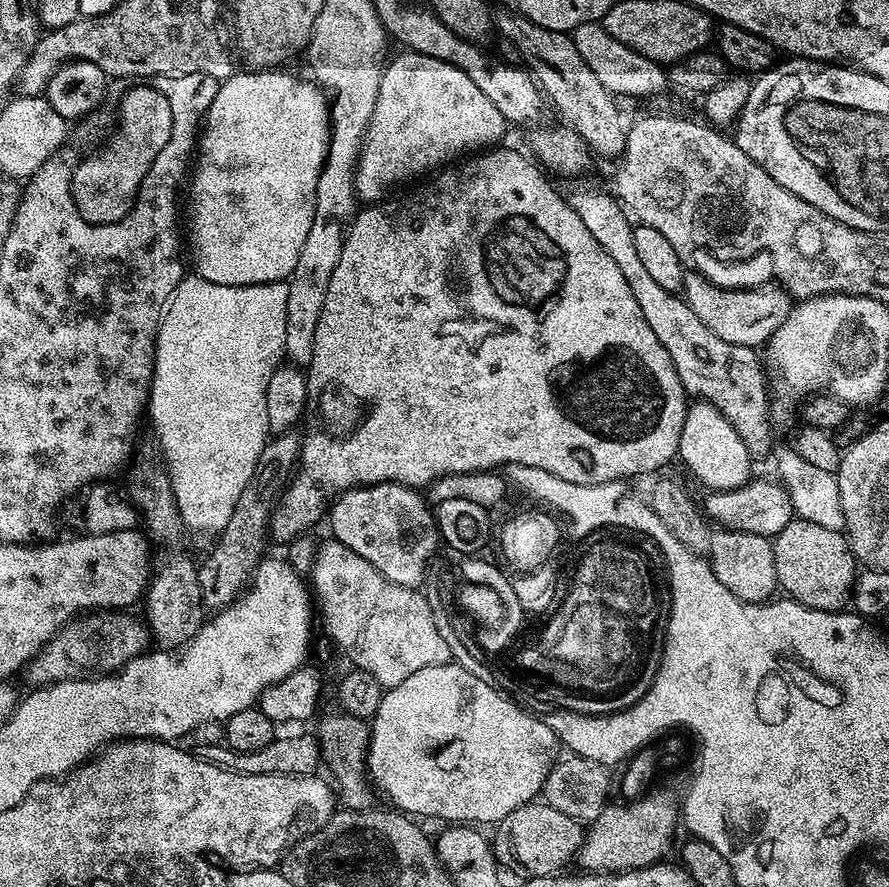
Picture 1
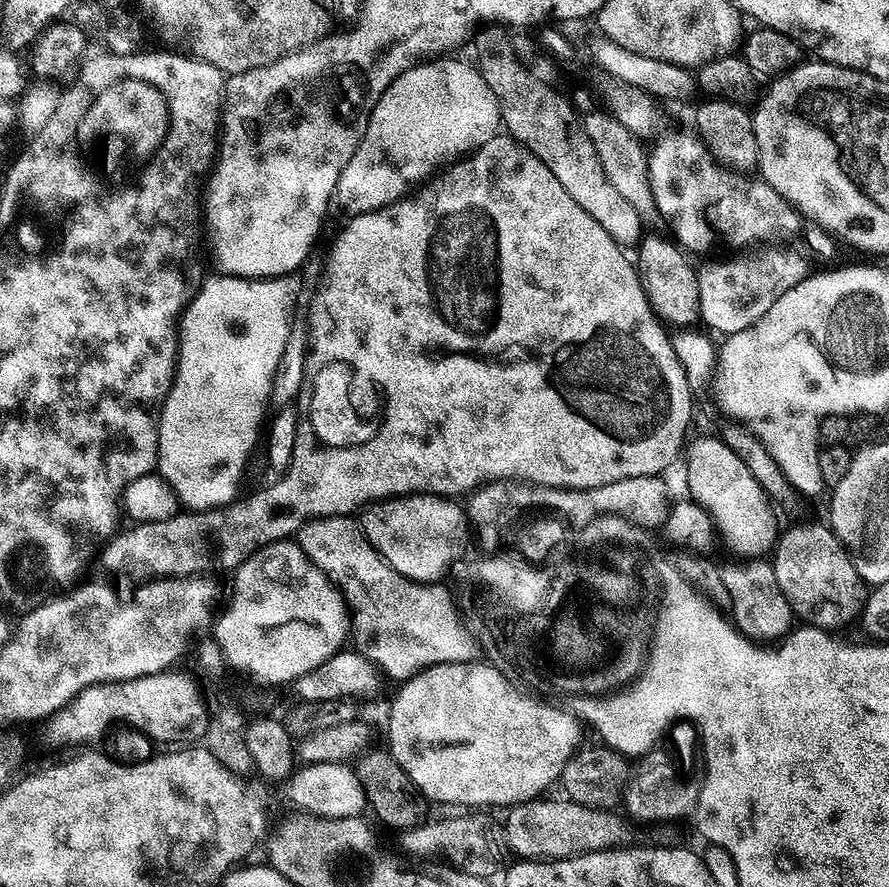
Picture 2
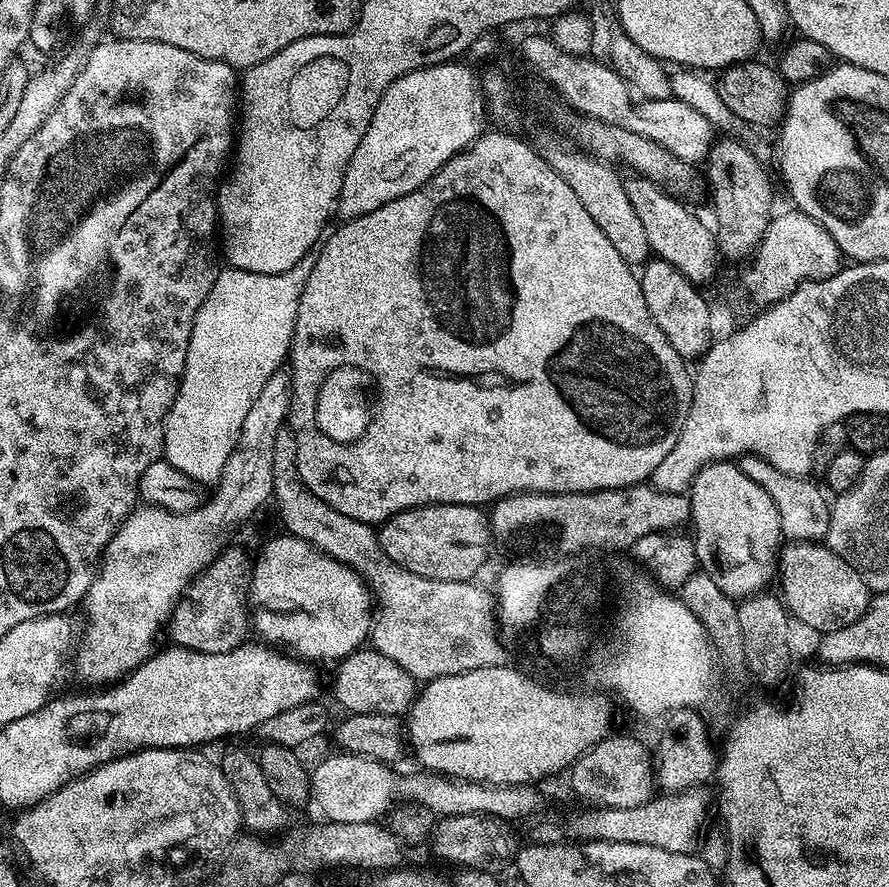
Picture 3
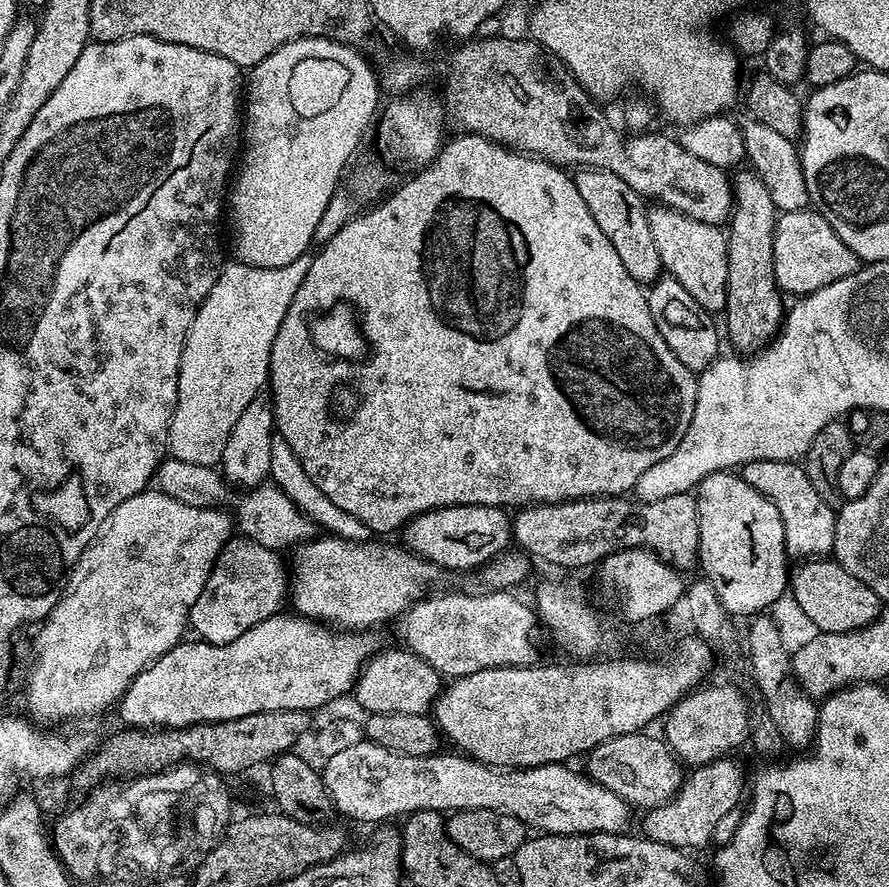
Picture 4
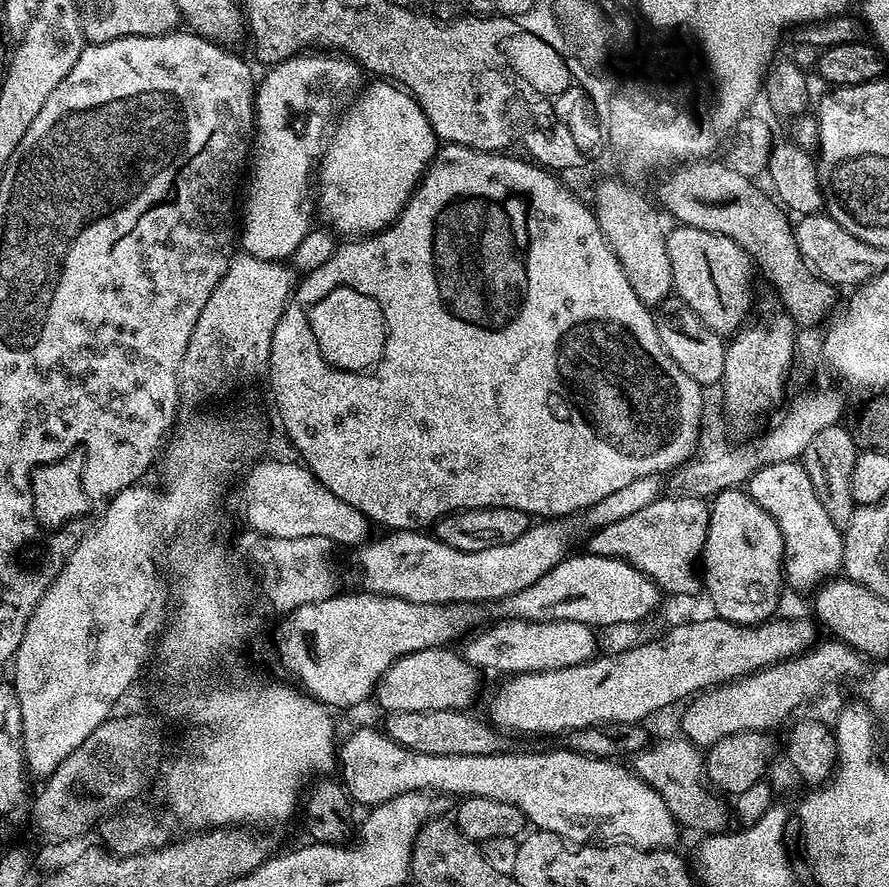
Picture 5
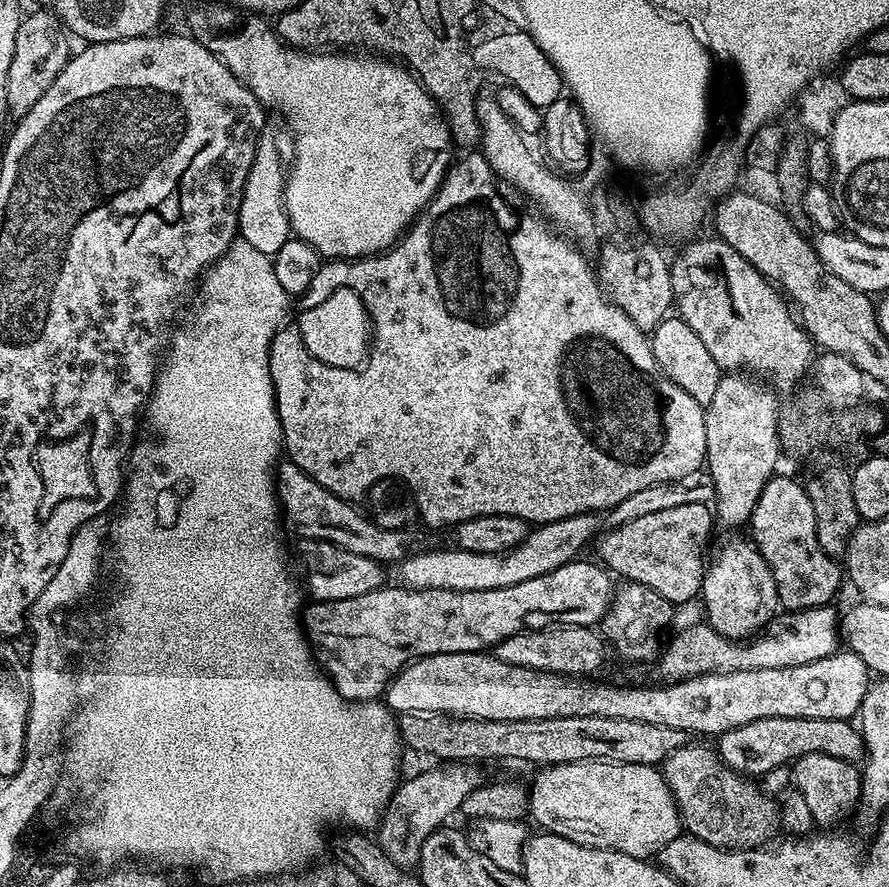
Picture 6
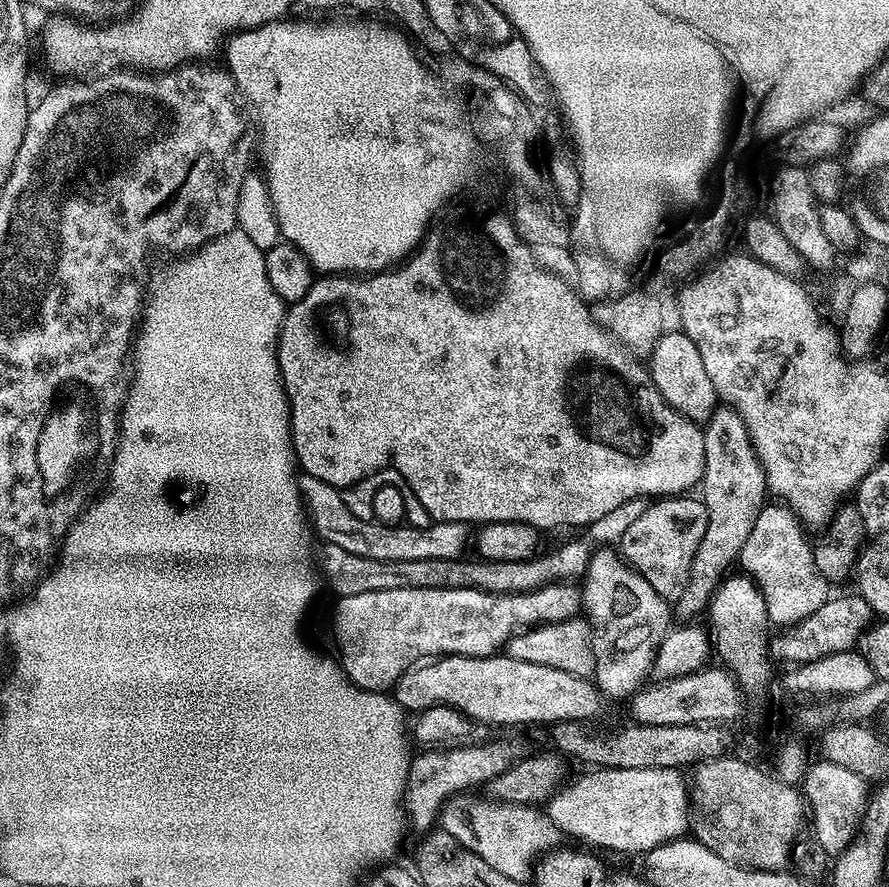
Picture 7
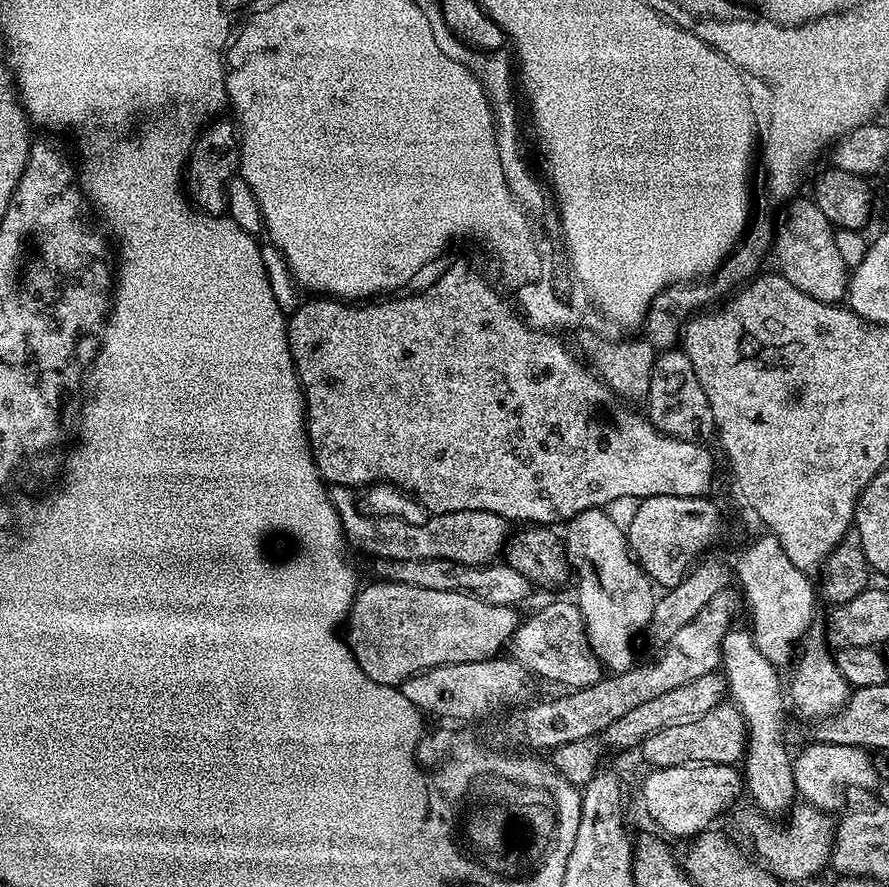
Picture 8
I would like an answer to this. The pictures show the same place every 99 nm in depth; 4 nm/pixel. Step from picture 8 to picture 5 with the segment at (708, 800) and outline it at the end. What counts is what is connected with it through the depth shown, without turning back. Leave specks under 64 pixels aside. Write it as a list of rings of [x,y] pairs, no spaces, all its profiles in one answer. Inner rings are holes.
[[[360,728],[344,745],[342,743],[339,745],[338,772],[340,768],[341,774],[344,775],[342,784],[346,789],[347,795],[355,803],[357,800],[360,804],[368,804],[367,806],[375,806],[395,796],[406,796],[409,794],[447,794],[449,797],[451,797],[450,795],[456,796],[455,798],[471,798],[474,796],[478,798],[494,798],[498,802],[506,802],[515,808],[517,813],[533,829],[542,832],[552,832],[555,836],[563,836],[569,842],[623,842],[633,844],[636,848],[650,848],[653,850],[668,850],[675,845],[672,843],[676,840],[678,825],[676,819],[670,814],[666,802],[662,802],[660,795],[645,780],[641,780],[635,772],[629,770],[625,765],[624,769],[620,764],[612,764],[616,762],[613,762],[611,759],[586,756],[578,752],[573,752],[564,746],[561,746],[557,752],[510,752],[505,750],[503,752],[495,752],[494,754],[486,754],[485,756],[431,756],[430,754],[422,754],[421,752],[415,753],[408,748],[404,748],[401,744],[395,744],[383,731],[377,730],[375,732],[372,728]]]

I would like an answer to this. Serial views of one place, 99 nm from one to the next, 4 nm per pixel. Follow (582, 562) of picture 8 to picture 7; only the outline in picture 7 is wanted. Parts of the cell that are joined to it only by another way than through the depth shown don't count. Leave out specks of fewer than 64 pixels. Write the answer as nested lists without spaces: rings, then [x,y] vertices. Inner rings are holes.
[[[610,546],[593,551],[580,583],[581,609],[591,626],[591,652],[595,662],[592,680],[605,699],[597,729],[610,732],[621,723],[612,700],[629,699],[645,683],[643,680],[651,673],[657,650],[671,629],[672,608],[669,601]]]

